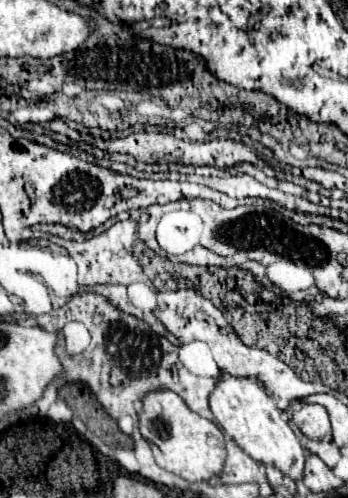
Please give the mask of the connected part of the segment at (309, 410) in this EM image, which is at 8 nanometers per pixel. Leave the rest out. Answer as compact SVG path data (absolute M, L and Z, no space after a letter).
M304 404L298 412L292 414L292 422L302 430L304 436L312 440L324 440L332 434L328 412L318 404Z

